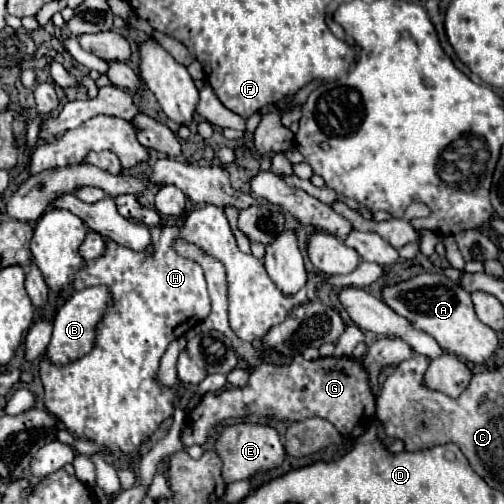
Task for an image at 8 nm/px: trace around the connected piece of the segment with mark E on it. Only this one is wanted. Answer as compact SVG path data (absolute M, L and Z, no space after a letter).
M246 423L224 427L216 441L216 453L224 463L222 477L226 483L252 479L256 473L266 473L270 469L276 469L282 465L286 455L276 429L266 425L246 425Z

